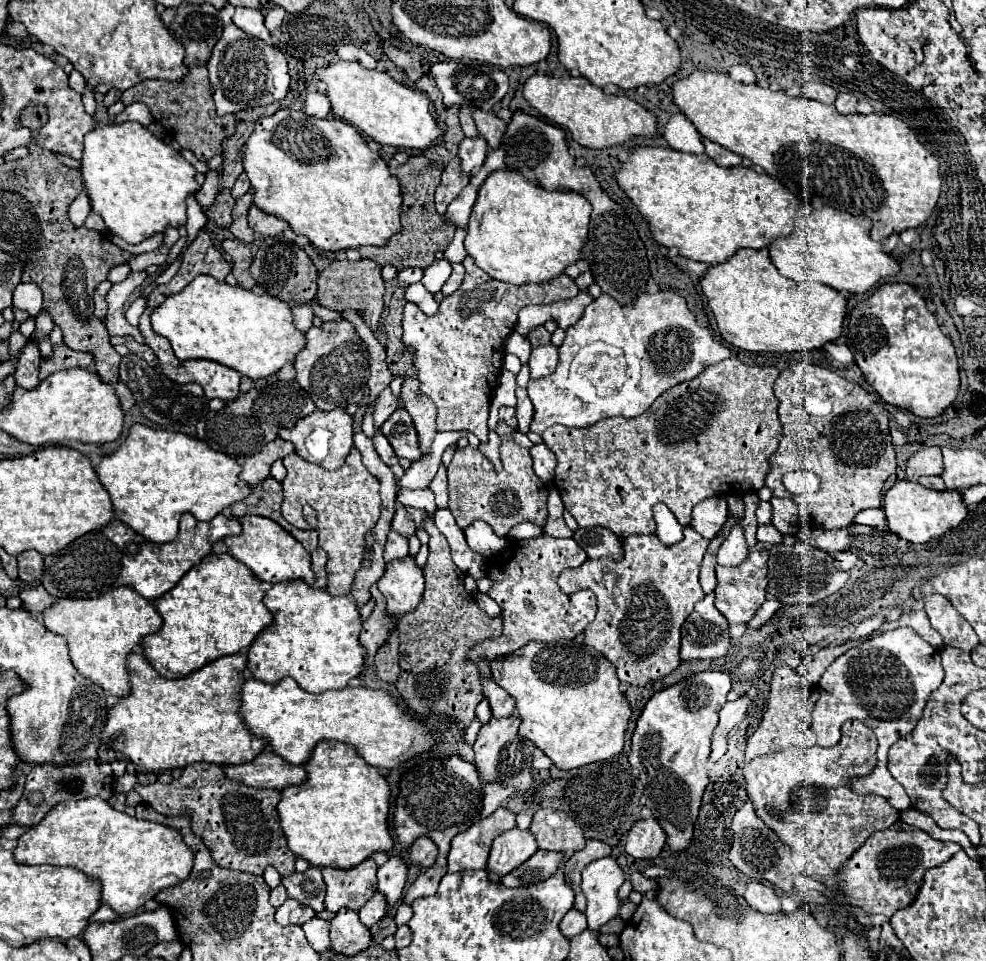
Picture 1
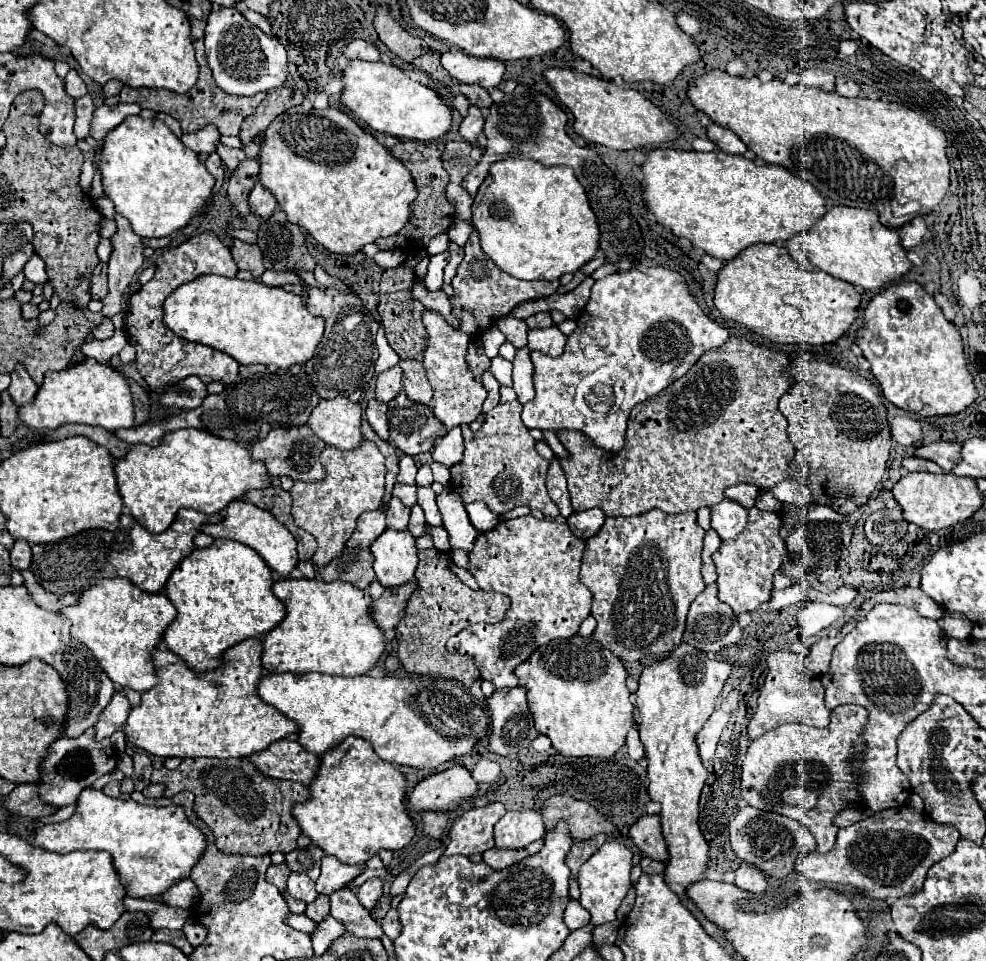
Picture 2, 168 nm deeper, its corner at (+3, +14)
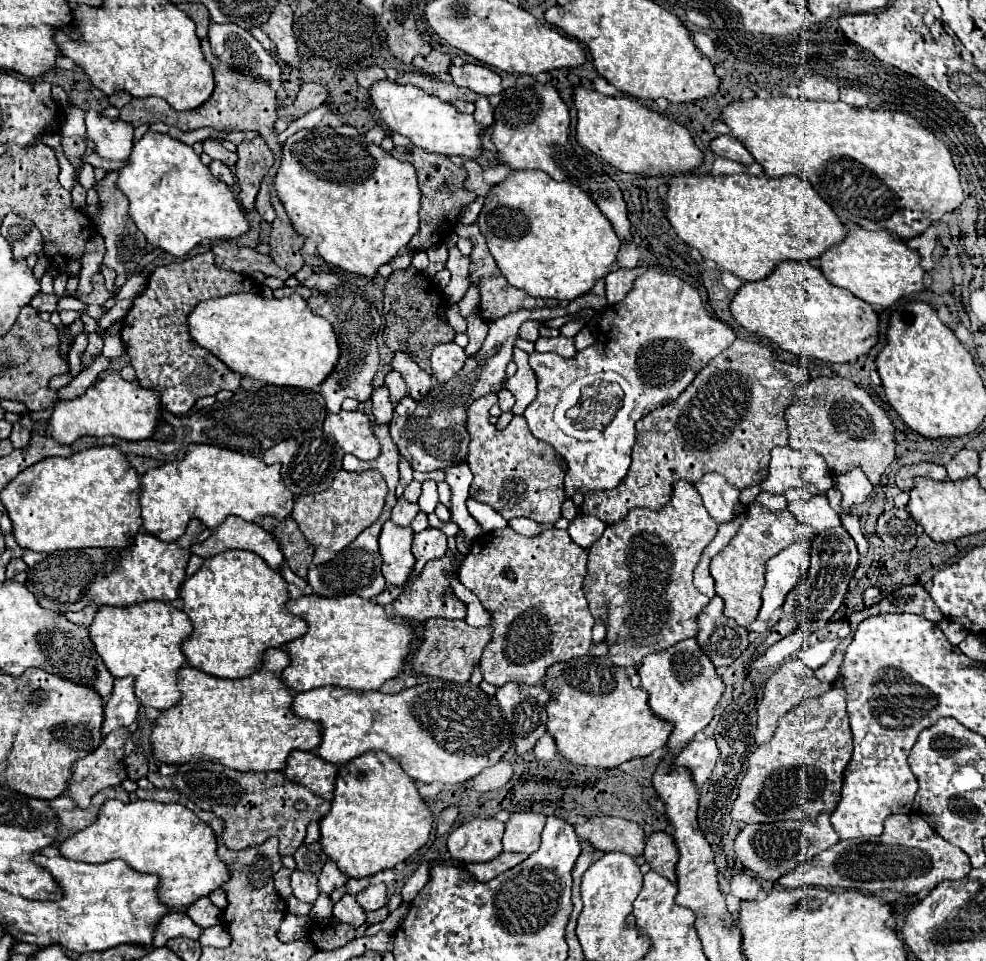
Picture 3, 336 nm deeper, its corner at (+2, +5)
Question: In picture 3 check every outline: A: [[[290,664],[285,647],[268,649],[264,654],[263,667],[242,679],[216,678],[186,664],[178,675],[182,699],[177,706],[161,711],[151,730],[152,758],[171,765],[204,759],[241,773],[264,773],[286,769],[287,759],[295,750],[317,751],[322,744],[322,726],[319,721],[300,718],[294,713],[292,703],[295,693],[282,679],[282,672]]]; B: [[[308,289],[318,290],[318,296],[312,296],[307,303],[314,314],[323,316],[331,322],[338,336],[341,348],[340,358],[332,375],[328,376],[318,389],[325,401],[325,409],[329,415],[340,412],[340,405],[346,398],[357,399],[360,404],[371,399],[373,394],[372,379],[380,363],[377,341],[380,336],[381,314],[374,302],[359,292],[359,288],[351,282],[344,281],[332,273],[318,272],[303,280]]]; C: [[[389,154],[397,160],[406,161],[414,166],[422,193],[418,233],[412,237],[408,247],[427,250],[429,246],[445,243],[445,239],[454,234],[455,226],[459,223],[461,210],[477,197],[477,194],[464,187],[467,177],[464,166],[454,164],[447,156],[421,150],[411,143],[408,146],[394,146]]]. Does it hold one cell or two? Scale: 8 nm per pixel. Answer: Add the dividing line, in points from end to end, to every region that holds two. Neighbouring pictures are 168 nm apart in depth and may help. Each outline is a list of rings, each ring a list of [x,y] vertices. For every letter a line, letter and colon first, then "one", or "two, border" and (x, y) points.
A: one
B: one
C: one

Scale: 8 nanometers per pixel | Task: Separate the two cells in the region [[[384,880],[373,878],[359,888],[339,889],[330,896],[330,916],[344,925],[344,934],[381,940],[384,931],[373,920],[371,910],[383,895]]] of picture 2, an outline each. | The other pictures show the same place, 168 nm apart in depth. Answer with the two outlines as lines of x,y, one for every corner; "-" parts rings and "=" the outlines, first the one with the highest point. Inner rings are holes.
378,878
368,879
359,888
354,889
357,899
365,910
371,912
375,907
379,898
383,895
383,883
384,880
=
350,887
332,893
330,916
344,925
344,934
348,936
381,940
384,935
381,924
373,920
370,911
365,910

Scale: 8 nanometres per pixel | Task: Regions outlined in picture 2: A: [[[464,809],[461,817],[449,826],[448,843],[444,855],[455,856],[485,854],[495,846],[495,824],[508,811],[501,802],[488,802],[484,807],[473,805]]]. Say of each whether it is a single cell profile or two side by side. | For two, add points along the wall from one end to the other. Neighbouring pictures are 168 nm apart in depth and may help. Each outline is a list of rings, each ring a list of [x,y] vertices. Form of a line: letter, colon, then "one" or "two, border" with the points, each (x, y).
A: one

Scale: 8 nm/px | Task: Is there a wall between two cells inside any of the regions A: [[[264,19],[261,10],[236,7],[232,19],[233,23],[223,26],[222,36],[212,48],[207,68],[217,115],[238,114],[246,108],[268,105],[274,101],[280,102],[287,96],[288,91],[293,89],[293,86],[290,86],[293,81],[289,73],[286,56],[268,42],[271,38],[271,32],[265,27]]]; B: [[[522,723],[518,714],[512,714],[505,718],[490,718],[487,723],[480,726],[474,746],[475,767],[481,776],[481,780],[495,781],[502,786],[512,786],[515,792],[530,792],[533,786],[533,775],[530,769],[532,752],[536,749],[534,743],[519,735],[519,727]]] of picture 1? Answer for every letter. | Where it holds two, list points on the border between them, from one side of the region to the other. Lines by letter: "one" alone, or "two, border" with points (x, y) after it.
A: two, border (233, 21), (240, 29), (251, 36), (267, 42)
B: one

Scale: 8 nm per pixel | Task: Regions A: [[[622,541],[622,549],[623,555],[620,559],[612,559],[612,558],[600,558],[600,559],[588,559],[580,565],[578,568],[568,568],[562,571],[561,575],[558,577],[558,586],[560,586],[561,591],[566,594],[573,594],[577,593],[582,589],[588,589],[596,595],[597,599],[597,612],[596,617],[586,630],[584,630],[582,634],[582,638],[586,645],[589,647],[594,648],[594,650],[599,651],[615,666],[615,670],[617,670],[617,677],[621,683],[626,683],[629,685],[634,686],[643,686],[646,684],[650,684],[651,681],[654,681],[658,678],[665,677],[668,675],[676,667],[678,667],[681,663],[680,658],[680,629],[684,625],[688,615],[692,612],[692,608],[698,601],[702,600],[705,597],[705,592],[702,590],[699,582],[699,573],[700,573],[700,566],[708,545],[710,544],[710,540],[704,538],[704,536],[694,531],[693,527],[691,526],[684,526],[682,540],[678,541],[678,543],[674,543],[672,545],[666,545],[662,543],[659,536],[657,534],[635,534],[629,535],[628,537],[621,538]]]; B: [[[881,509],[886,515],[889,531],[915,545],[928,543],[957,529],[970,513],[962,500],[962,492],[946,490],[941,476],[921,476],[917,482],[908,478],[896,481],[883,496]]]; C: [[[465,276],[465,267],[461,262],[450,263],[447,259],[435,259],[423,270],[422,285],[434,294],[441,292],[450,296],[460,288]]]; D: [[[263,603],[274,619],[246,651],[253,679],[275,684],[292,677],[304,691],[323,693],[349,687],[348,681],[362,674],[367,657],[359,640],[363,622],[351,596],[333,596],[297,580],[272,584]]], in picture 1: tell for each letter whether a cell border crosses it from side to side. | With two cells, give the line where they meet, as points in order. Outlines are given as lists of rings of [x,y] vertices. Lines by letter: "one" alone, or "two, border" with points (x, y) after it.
A: one
B: two, border (917, 483), (928, 488), (945, 490)
C: two, border (451, 263), (451, 272), (443, 283), (441, 291)
D: one

